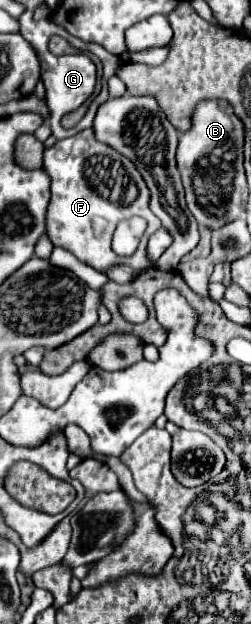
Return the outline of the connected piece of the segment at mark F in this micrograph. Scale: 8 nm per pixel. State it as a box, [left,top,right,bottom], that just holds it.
[44,129,160,273]

